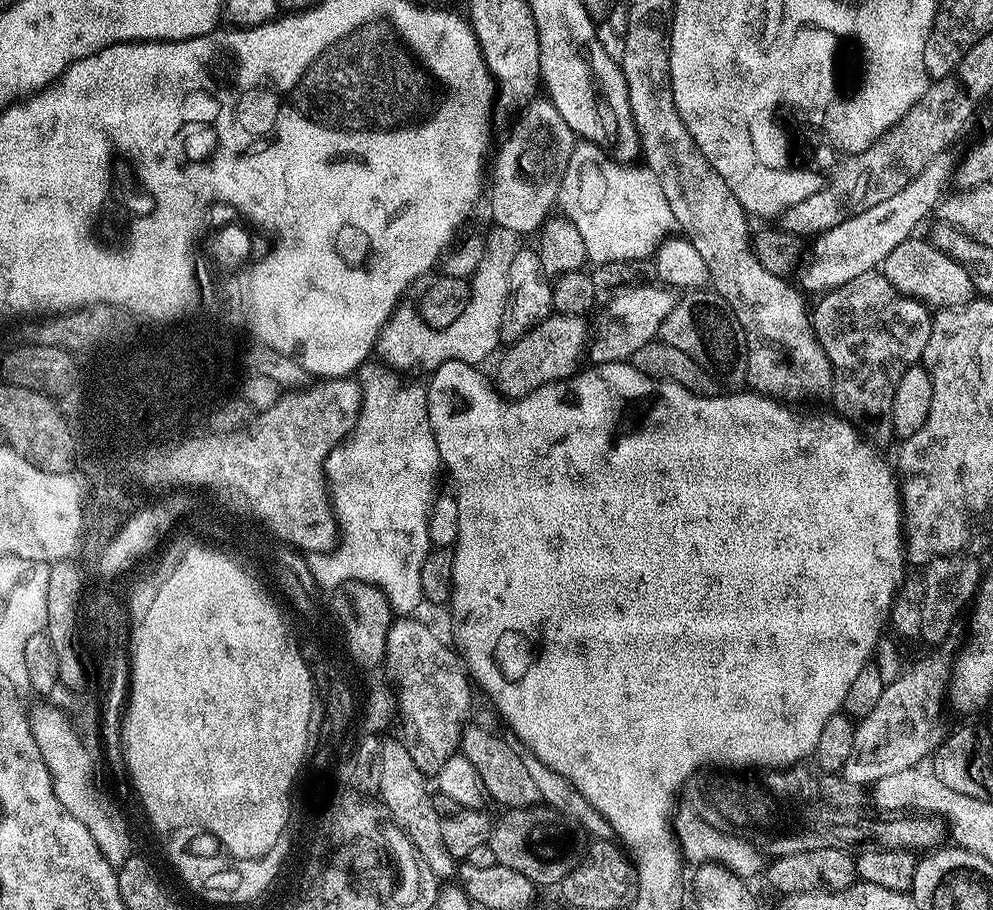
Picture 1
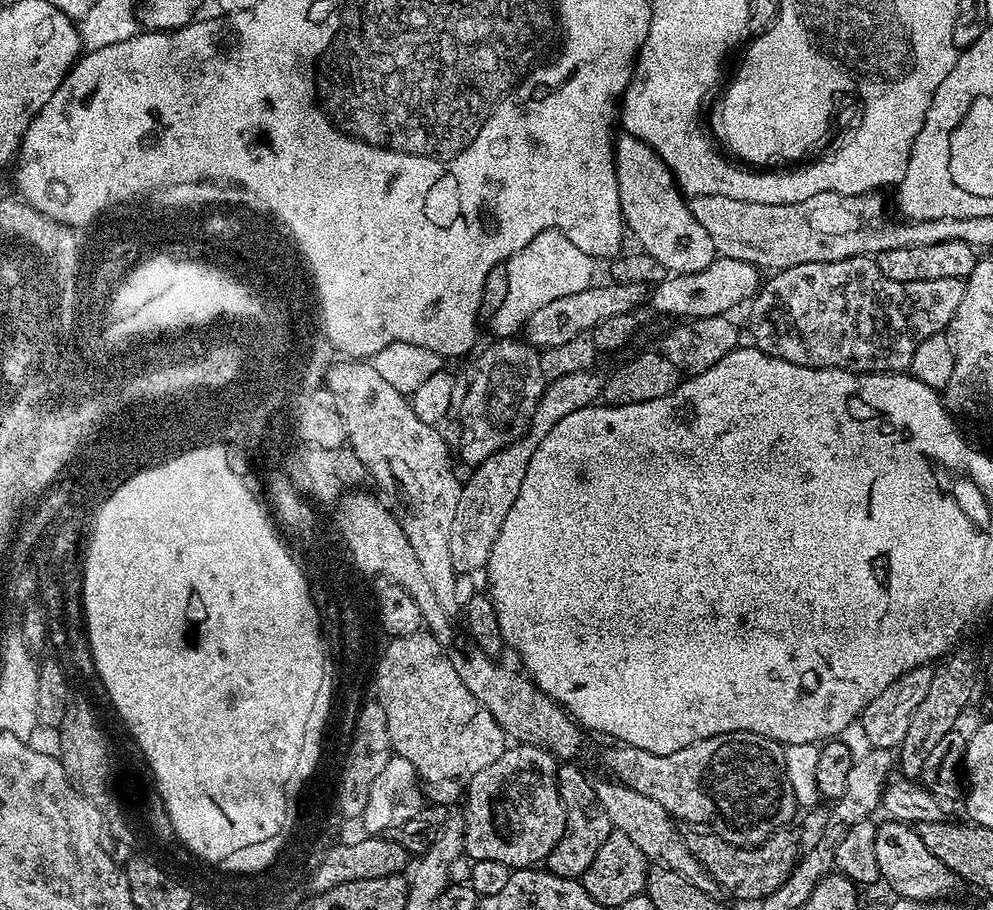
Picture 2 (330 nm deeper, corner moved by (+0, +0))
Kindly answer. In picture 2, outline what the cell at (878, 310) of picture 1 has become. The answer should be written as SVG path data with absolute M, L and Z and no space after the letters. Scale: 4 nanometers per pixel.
M871 255L851 256L845 260L835 260L834 262L806 262L798 266L781 268L773 271L772 276L763 281L762 287L757 291L751 301L752 309L748 312L748 328L752 331L751 343L768 356L777 356L786 362L794 362L798 366L807 368L837 368L847 372L902 372L907 373L912 367L914 350L926 338L934 334L944 332L948 323L954 318L954 310L962 303L964 297L964 280L958 278L934 278L930 282L894 282L894 278L886 278L882 270L878 270L875 259Z

